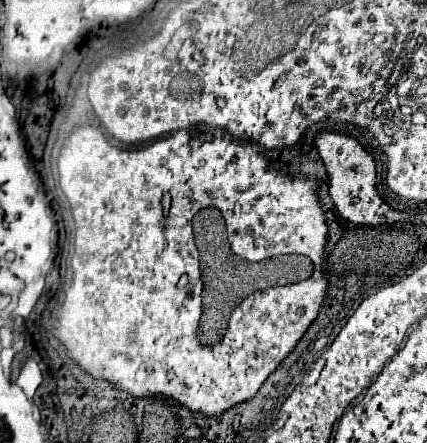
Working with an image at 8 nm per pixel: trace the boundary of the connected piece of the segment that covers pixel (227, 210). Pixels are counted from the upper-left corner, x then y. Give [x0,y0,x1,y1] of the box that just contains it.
[54,124,328,418]

